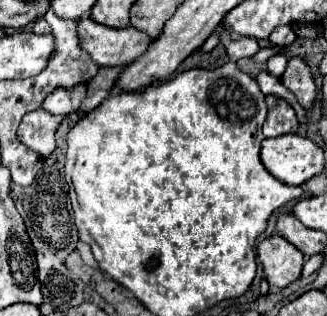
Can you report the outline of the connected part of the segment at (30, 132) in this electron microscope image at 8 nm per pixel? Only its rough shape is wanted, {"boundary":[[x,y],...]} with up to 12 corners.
{"boundary":[[47,110],[23,116],[17,136],[47,158],[65,116]]}

